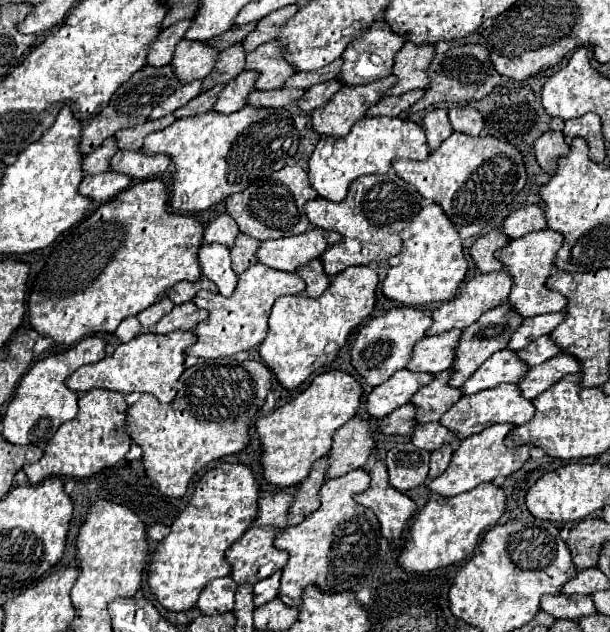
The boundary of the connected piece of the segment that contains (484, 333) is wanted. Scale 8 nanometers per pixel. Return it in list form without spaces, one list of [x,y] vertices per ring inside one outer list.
[[[504,303],[488,313],[484,313],[476,323],[472,323],[472,327],[468,327],[464,333],[462,333],[462,339],[460,339],[460,345],[456,349],[456,361],[454,361],[454,375],[450,379],[450,385],[452,387],[462,387],[464,381],[488,359],[492,357],[492,353],[500,351],[500,349],[506,349],[508,347],[508,339],[514,335],[516,327],[520,327],[520,323],[524,321],[522,315],[516,315],[516,311],[512,313],[510,311],[510,303]]]

